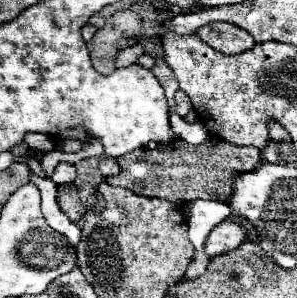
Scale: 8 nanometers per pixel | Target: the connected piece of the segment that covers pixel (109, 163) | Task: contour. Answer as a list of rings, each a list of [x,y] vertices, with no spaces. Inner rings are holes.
[[[102,157],[102,161],[100,161],[100,171],[102,171],[104,177],[108,177],[108,175],[118,175],[118,173],[120,173],[120,165],[116,163],[114,157]]]

